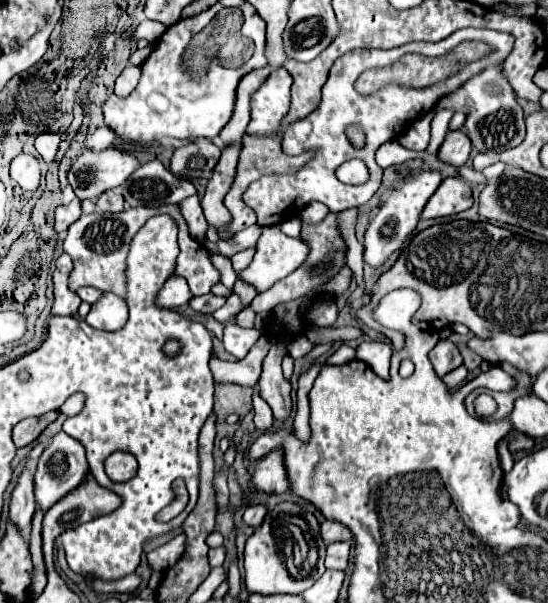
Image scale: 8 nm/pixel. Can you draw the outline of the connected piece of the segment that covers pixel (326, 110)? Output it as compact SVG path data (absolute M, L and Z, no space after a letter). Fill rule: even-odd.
M465 28L459 30L455 34L435 43L431 42L409 42L405 46L397 46L391 50L353 50L347 52L345 56L337 58L335 64L329 70L329 78L327 84L323 86L323 100L319 104L317 110L313 110L309 116L305 116L303 120L289 124L283 132L281 132L281 148L285 154L301 154L307 150L317 150L317 156L305 164L297 174L293 176L261 176L259 180L255 180L253 184L249 184L249 188L243 194L243 202L255 210L257 214L257 224L265 226L265 224L281 224L293 216L297 216L305 204L317 200L321 204L325 204L331 212L341 212L345 208L353 208L353 206L363 206L365 202L369 202L369 198L377 192L377 188L381 186L381 176L383 176L383 168L375 162L375 150L401 136L403 130L407 126L411 126L417 118L421 118L421 114L429 112L443 96L447 96L449 92L455 92L461 84L465 84L465 80L469 80L469 76L481 72L487 66L497 66L501 62L505 62L505 58L511 54L513 50L513 42L515 38L507 32L497 32L497 30L477 30L477 28ZM463 40L485 40L487 44L491 44L495 48L495 52L479 62L479 64L471 64L467 68L461 70L461 74L449 78L447 82L441 82L437 86L425 88L425 90L405 90L403 94L375 94L375 96L361 96L355 90L355 80L361 72L369 70L369 68L377 68L377 66L387 66L391 60L399 60L403 54L409 52L417 52L417 54L425 54L425 56L439 56L445 54L449 50L453 50L453 46L457 46ZM301 124L309 124L309 132L305 132L305 128L299 128ZM349 124L361 124L365 134L367 134L367 146L357 150L351 146L351 142L345 136L345 128ZM359 158L367 164L369 168L369 180L365 184L359 186L349 186L343 184L335 178L335 168L347 160Z

